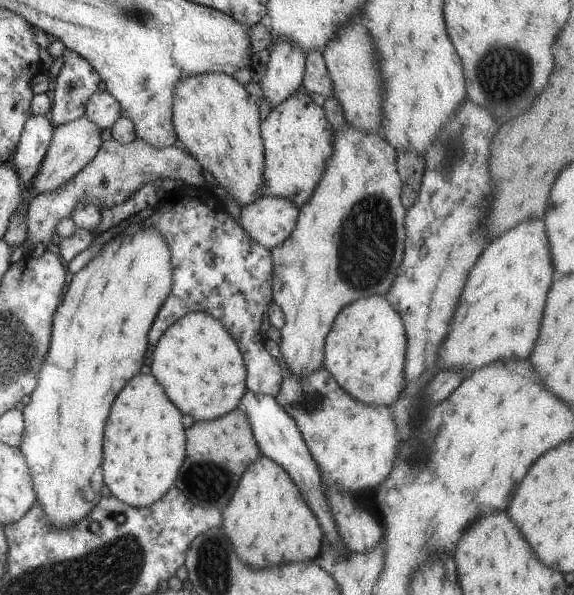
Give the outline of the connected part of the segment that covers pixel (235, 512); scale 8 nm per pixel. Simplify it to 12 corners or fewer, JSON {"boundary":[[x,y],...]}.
{"boundary":[[265,456],[219,511],[251,568],[313,561],[321,530]]}

